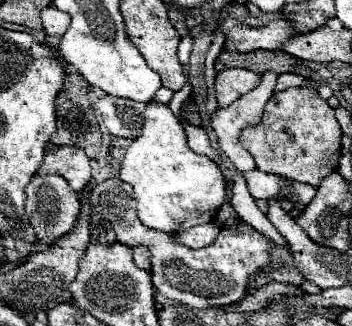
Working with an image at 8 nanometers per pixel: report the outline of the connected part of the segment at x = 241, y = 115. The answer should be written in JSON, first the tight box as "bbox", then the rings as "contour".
{"bbox":[212,71,278,173],"contour":[[[272,71],[262,73],[262,75],[260,75],[260,85],[258,85],[256,89],[252,89],[250,93],[238,97],[234,103],[230,103],[230,105],[224,107],[224,109],[218,107],[218,109],[212,113],[212,129],[214,129],[214,133],[216,133],[216,137],[218,137],[220,153],[224,153],[224,155],[234,163],[234,167],[236,167],[238,171],[242,171],[242,173],[254,169],[254,159],[252,159],[252,155],[240,145],[240,141],[238,141],[240,131],[242,131],[244,127],[256,125],[256,123],[260,121],[260,115],[262,115],[262,111],[264,111],[264,105],[268,103],[268,99],[270,99],[272,93],[274,93],[276,79],[278,79],[278,75],[272,73]]]}

